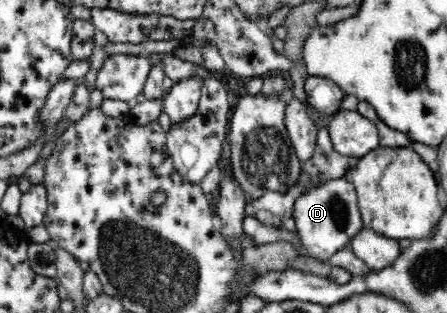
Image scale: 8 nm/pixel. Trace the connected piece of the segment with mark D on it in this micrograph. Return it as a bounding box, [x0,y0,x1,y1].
[292,177,363,262]

